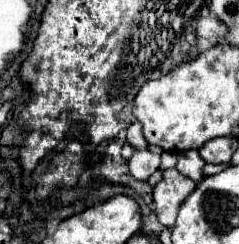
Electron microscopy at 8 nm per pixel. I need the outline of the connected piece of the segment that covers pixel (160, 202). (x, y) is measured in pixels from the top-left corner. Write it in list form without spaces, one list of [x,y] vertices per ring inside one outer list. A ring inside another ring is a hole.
[[[176,168],[164,170],[164,178],[154,186],[154,208],[164,226],[174,226],[182,202],[190,196],[190,192],[194,192],[194,188],[196,182],[182,176]]]

